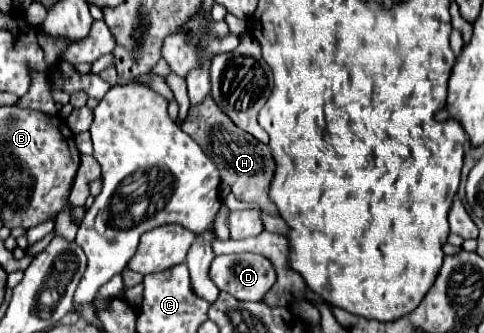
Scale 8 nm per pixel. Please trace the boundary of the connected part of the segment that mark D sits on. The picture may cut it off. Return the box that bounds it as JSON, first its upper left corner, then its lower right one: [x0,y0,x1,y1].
[209,252,277,302]

